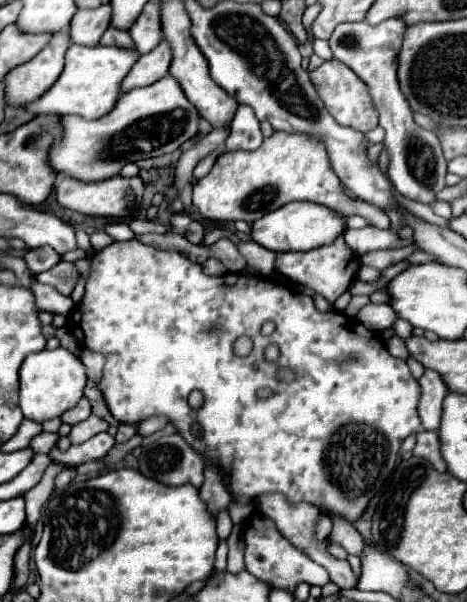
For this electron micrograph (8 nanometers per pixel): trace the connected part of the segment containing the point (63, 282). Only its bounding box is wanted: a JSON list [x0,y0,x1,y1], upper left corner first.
[36,261,80,295]

